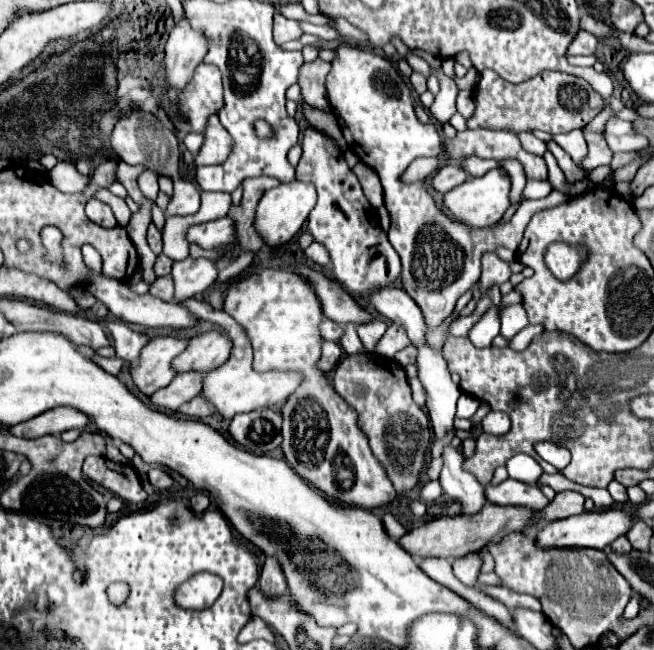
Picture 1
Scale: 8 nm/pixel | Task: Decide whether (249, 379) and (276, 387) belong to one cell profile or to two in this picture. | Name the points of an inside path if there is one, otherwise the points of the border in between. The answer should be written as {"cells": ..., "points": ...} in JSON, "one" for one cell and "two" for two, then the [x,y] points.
{"cells":"one","points":[[263,384]]}

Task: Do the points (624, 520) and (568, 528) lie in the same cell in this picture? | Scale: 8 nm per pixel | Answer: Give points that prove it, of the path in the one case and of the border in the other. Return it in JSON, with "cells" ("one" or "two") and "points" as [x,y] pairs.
{"cells":"one","points":[[596,517]]}

